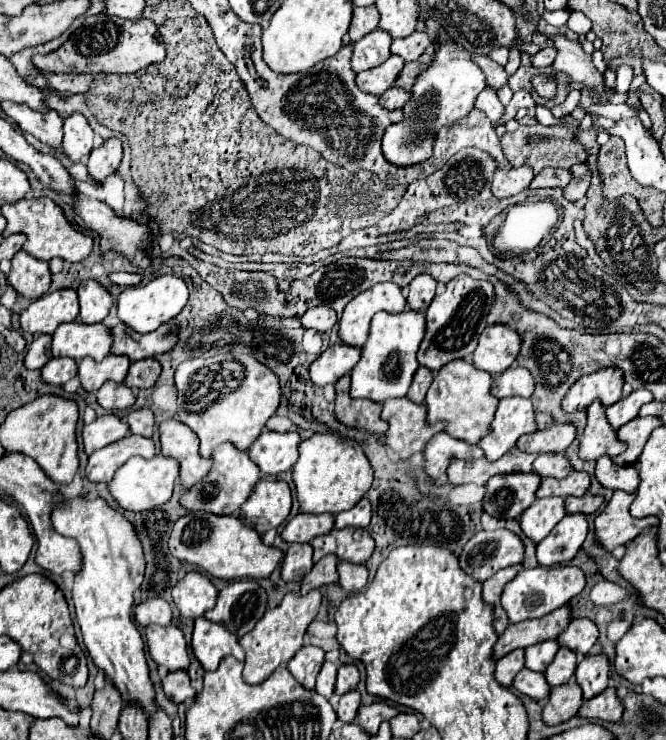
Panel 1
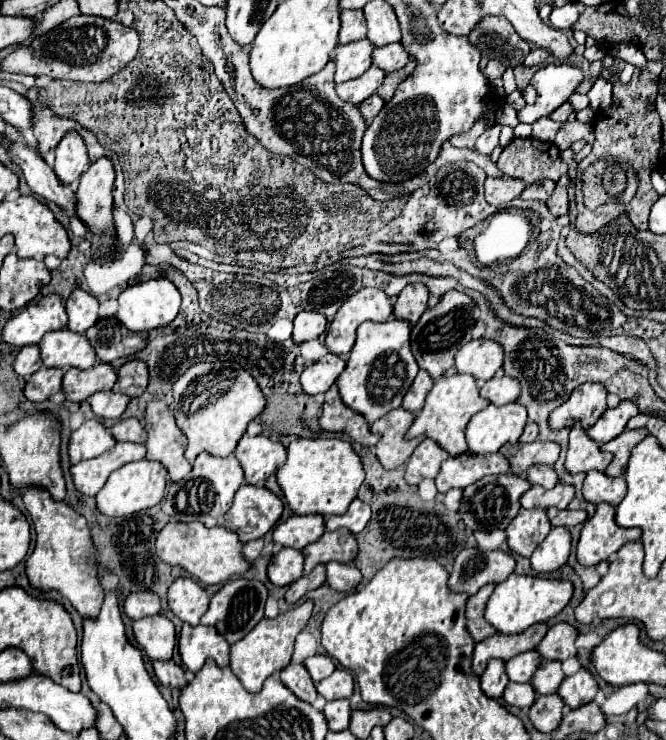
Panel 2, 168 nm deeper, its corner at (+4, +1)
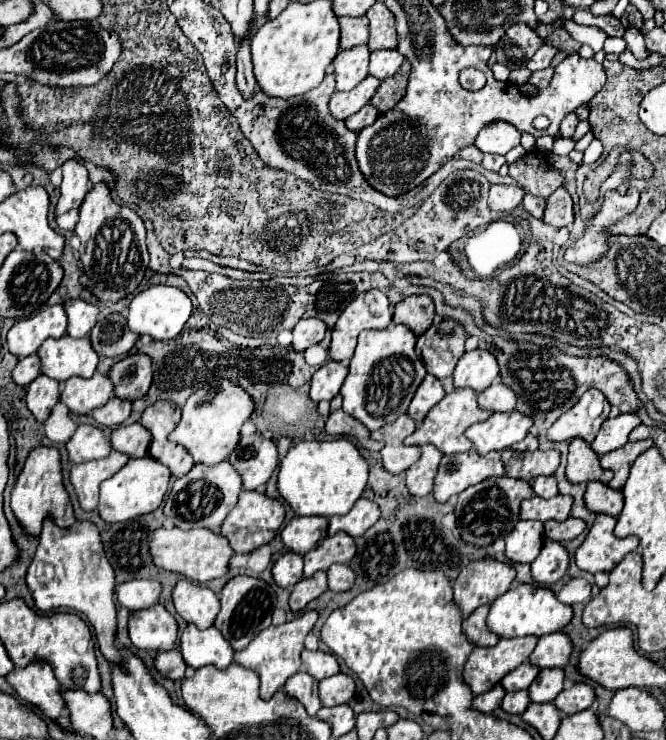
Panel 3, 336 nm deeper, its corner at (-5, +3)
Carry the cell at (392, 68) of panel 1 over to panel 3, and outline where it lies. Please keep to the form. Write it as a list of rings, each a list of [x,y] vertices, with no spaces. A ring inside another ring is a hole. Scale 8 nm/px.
[[[366,76],[356,88],[352,88],[348,92],[334,92],[328,102],[328,112],[338,120],[346,120],[350,114],[354,114],[356,110],[360,110],[364,104],[370,102],[378,84],[380,84],[380,80]]]

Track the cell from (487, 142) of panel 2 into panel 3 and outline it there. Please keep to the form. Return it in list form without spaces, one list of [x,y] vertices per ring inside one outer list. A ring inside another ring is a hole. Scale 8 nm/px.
[[[486,154],[484,160],[482,160],[482,166],[486,170],[492,170],[492,172],[498,172],[504,164],[506,164],[506,158],[504,156],[494,156],[494,154]]]

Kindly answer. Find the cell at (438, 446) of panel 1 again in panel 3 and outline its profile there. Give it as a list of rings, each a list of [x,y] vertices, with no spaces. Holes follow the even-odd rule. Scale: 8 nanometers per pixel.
[[[428,444],[420,446],[420,452],[420,460],[406,472],[406,488],[412,496],[426,496],[432,492],[432,478],[436,476],[442,458],[442,454]]]

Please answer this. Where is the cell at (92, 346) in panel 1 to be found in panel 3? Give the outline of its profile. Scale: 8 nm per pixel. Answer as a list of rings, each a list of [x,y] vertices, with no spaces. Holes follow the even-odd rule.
[[[48,338],[38,350],[40,372],[48,378],[64,382],[72,376],[92,378],[98,364],[98,354],[92,350],[88,338]]]

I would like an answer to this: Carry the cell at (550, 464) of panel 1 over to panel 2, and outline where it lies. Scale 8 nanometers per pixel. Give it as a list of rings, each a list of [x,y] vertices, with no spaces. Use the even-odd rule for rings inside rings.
[[[535,464],[527,470],[527,480],[531,484],[539,484],[543,488],[553,488],[559,478],[557,478],[557,472],[553,470],[553,466],[547,466],[547,464]]]

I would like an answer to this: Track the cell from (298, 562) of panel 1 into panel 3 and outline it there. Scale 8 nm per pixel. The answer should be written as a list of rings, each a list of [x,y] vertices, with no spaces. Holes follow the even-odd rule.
[[[294,552],[282,554],[272,568],[272,576],[274,582],[282,588],[294,586],[298,580],[302,580],[302,556]]]

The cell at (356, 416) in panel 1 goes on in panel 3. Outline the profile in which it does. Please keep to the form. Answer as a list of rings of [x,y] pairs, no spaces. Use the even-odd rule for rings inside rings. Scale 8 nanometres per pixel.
[[[336,396],[330,402],[330,416],[326,420],[326,432],[332,436],[350,436],[354,440],[358,440],[366,450],[382,450],[384,442],[374,442],[370,440],[370,432],[366,430],[364,424],[356,422],[356,418],[350,418],[342,412],[340,408],[342,398]]]

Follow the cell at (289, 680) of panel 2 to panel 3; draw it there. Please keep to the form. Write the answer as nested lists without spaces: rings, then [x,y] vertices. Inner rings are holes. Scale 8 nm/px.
[[[298,672],[294,674],[286,686],[284,686],[284,692],[290,696],[290,698],[296,698],[310,716],[314,716],[322,704],[320,704],[320,698],[318,698],[318,680],[312,678],[310,674],[306,672]]]

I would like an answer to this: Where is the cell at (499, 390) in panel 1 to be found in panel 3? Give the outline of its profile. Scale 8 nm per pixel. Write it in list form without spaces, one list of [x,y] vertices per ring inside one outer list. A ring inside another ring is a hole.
[[[500,380],[492,382],[484,392],[478,394],[478,406],[492,412],[512,412],[516,406],[516,394]]]

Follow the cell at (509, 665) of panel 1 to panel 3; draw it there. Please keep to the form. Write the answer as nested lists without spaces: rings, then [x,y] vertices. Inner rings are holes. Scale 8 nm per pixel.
[[[500,684],[498,686],[494,686],[492,690],[488,690],[488,692],[484,692],[482,696],[476,696],[474,700],[472,700],[472,710],[478,710],[478,712],[484,712],[484,714],[490,714],[492,710],[496,710],[498,706],[500,706],[500,702],[502,702],[502,698],[504,698],[504,690],[500,688]]]

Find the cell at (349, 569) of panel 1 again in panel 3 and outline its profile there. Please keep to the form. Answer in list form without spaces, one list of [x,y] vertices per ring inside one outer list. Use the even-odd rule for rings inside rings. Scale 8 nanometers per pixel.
[[[332,564],[326,574],[328,574],[328,588],[332,592],[346,592],[354,584],[354,574],[346,564]]]

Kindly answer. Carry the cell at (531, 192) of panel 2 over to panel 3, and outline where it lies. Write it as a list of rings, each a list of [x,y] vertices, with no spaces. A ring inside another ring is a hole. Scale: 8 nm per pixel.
[[[526,194],[524,200],[522,200],[522,206],[524,206],[524,210],[526,210],[530,216],[534,216],[534,218],[540,220],[540,218],[542,218],[542,212],[544,212],[544,206],[546,206],[546,200]]]

